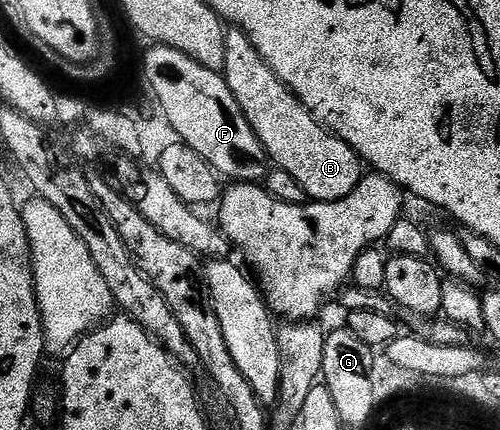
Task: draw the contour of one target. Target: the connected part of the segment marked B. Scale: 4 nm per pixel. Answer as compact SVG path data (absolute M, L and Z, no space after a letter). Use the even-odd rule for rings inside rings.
M226 28L225 46L225 82L227 87L231 87L235 103L239 103L245 112L247 123L251 123L270 162L276 168L291 174L298 181L299 187L303 187L306 198L338 201L351 195L363 176L363 162L357 152L313 118L311 111L307 111L307 107L301 105L301 100L274 75L271 67L267 67L243 30Z

